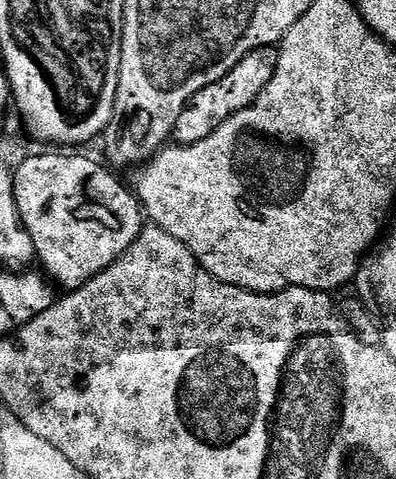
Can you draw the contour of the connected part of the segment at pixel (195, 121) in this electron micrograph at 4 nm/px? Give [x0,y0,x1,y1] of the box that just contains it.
[175,46,280,146]

